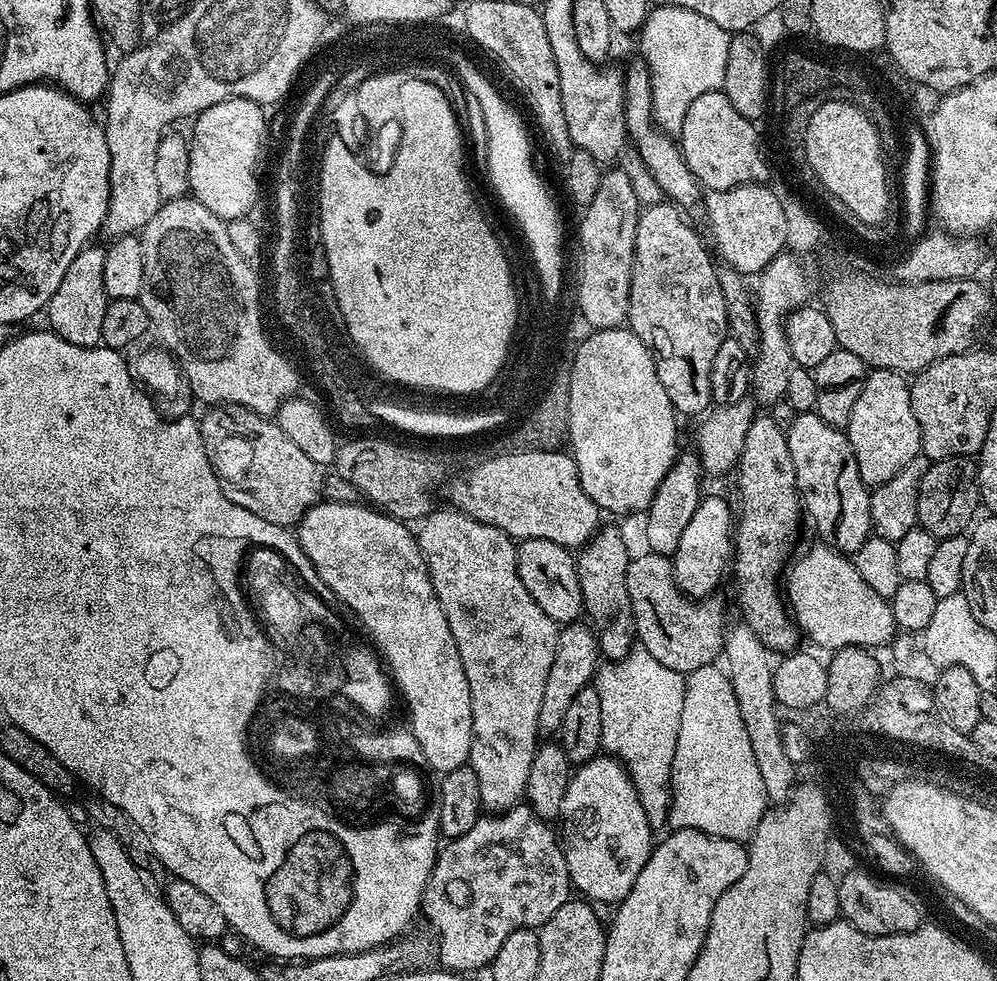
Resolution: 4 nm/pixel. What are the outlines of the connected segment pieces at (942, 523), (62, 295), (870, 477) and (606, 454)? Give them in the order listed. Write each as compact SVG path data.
M955 456L954 458L934 460L929 463L926 478L922 478L922 486L918 490L919 527L925 528L937 540L945 540L948 536L961 535L977 519L976 507L979 509L981 504L978 464L975 459L967 456Z
M103 247L84 248L74 258L74 262L70 262L66 274L62 274L62 282L58 282L58 290L54 290L48 303L47 327L74 346L94 348L102 341L102 318L106 314L106 306L109 302L106 290L102 286L103 261Z
M891 368L869 371L862 394L858 394L858 402L854 402L854 414L850 414L846 429L852 453L858 462L858 474L864 484L875 486L890 482L902 466L907 466L914 457L921 455L920 427L918 418L914 418L911 393L905 373L894 372Z
M631 328L598 330L578 346L569 378L570 455L576 462L582 490L586 490L601 510L605 513L643 513L647 509L656 493L661 491L663 484L660 483L668 480L668 472L676 462L676 420L678 413L662 382L658 382L652 352Z

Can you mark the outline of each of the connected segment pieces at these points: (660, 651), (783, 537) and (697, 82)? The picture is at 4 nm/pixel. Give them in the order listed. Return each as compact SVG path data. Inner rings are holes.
M641 551L641 556L633 555L628 561L626 570L626 590L630 598L630 606L636 623L636 639L639 647L649 651L670 670L689 674L699 667L711 665L724 651L724 608L716 598L696 598L688 596L676 583L676 575L672 572L669 557L660 556L656 552Z
M757 414L753 416L750 422L750 430L746 430L746 442L742 442L742 454L740 455L740 463L738 465L738 473L740 472L740 508L738 504L738 519L734 524L734 572L736 568L736 600L740 603L740 608L744 611L742 617L743 623L752 628L753 633L764 644L769 653L789 654L797 651L799 640L802 640L801 633L798 631L795 620L792 619L789 609L786 607L785 597L782 595L782 573L785 571L786 565L789 563L790 557L793 555L792 543L796 540L796 535L800 532L800 516L802 520L802 501L800 498L800 490L796 487L796 475L794 474L794 458L790 458L790 446L788 445L788 437L785 429L780 428L770 414Z
M657 6L649 11L638 37L639 55L650 70L652 117L662 131L679 134L694 98L702 98L702 94L723 89L730 34L722 30L722 26L710 22L710 18L694 14L694 10L678 6Z

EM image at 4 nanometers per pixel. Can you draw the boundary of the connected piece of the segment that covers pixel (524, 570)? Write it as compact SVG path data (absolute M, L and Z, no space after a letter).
M530 538L519 541L516 549L516 569L518 578L522 578L522 586L530 590L530 598L546 610L546 614L557 626L571 624L581 619L584 610L582 586L578 582L576 556L558 542L550 542L546 538Z

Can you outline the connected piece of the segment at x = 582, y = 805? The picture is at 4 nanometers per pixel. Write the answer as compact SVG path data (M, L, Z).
M601 754L579 765L569 775L568 785L564 791L563 820L562 847L573 889L581 897L597 905L619 904L630 894L638 874L642 874L642 866L646 866L654 847L654 833L647 825L646 814L643 813L635 786L624 765L608 754Z

